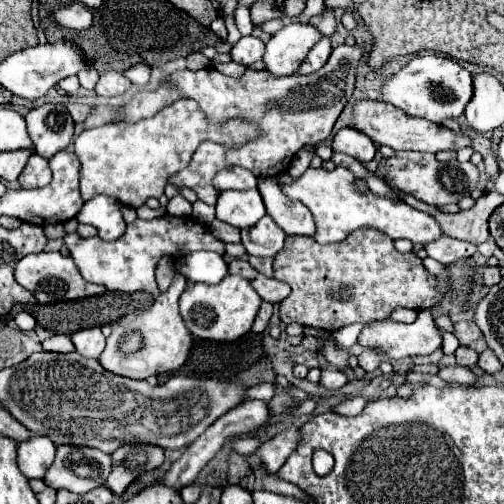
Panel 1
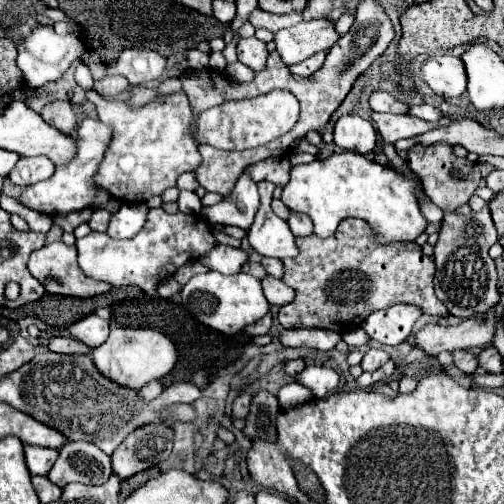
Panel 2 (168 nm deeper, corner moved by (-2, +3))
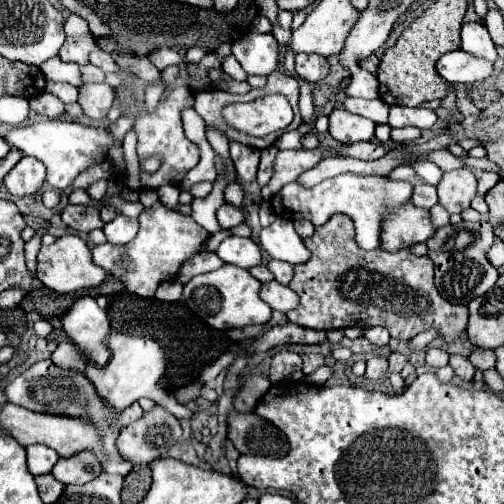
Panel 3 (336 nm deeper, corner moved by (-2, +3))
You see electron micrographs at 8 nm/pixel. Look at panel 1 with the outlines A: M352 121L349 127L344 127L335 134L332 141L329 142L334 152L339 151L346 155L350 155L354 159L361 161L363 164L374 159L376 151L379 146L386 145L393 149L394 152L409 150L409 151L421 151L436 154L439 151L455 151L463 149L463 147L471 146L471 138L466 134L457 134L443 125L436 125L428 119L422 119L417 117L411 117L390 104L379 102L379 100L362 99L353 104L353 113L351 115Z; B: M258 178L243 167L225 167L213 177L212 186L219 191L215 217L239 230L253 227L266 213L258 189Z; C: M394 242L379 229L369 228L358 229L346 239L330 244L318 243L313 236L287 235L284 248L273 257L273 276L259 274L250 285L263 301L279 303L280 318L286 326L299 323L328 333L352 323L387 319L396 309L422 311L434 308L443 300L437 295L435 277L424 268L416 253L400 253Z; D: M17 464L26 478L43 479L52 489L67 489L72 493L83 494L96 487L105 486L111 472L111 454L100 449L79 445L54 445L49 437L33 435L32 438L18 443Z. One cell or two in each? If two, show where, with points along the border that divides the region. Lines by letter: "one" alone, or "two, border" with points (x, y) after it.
A: two, border (349, 127), (363, 132), (378, 146)
B: two, border (256, 188), (242, 190), (226, 189), (219, 192)
C: two, border (273, 275), (276, 279), (282, 280), (290, 287), (287, 296), (279, 303)
D: two, border (57, 446), (54, 451), (54, 458), (45, 470), (43, 478)

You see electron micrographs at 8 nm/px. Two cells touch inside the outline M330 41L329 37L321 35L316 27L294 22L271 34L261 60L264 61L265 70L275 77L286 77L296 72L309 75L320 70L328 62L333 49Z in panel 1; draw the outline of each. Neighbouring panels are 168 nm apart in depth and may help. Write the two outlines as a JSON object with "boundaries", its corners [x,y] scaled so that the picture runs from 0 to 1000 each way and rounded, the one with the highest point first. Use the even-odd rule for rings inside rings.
{"boundaries":[[[[577,46],[538,67],[526,87],[526,139],[546,153],[567,153],[591,141],[595,129],[611,111],[641,69],[627,54],[613,48]]],[[[639,71],[639,75],[633,77],[633,83],[629,83],[625,91],[619,93],[619,99],[613,101],[611,111],[603,117],[595,135],[591,135],[589,145],[613,149],[643,133],[645,125],[651,123],[661,97],[659,89],[655,89],[655,81],[653,73]]]]}

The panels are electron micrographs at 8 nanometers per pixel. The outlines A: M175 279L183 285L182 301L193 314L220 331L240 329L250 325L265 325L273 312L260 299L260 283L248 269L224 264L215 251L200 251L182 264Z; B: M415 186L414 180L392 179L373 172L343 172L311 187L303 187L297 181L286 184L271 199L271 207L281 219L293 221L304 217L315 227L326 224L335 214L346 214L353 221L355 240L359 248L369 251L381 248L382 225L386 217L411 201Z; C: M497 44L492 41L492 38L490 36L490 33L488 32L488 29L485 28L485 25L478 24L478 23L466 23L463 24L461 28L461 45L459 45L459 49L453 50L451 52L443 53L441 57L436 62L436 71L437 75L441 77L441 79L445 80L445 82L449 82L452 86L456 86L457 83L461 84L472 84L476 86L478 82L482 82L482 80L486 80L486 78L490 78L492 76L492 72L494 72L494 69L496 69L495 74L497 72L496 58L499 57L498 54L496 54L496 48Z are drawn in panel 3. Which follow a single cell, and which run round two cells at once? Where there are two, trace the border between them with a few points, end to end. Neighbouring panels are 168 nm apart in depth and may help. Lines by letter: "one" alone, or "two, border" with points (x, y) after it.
A: two, border (224, 264), (211, 271), (194, 275), (183, 285)
B: one
C: two, border (459, 49), (478, 58), (484, 58), (495, 66)

